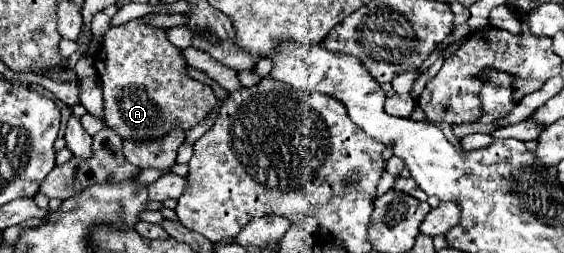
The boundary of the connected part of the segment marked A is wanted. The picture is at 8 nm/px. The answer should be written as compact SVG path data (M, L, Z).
M146 18L106 30L96 54L96 70L104 90L104 122L130 140L156 140L176 128L190 130L218 100L208 84L188 74L186 58L168 40L166 28L156 28Z

